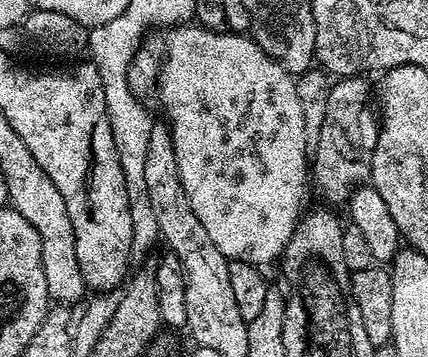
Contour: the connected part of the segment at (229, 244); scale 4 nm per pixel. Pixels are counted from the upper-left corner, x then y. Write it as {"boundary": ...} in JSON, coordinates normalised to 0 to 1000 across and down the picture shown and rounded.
{"boundary":[[[414,70],[390,98],[383,168],[371,176],[360,157],[329,151],[308,179],[304,221],[320,246],[346,244],[374,199],[381,331],[402,373],[416,496],[425,496],[444,585],[535,731],[563,725],[600,742],[647,734],[701,619],[710,521],[724,513],[724,415],[692,221],[577,95]]]}

